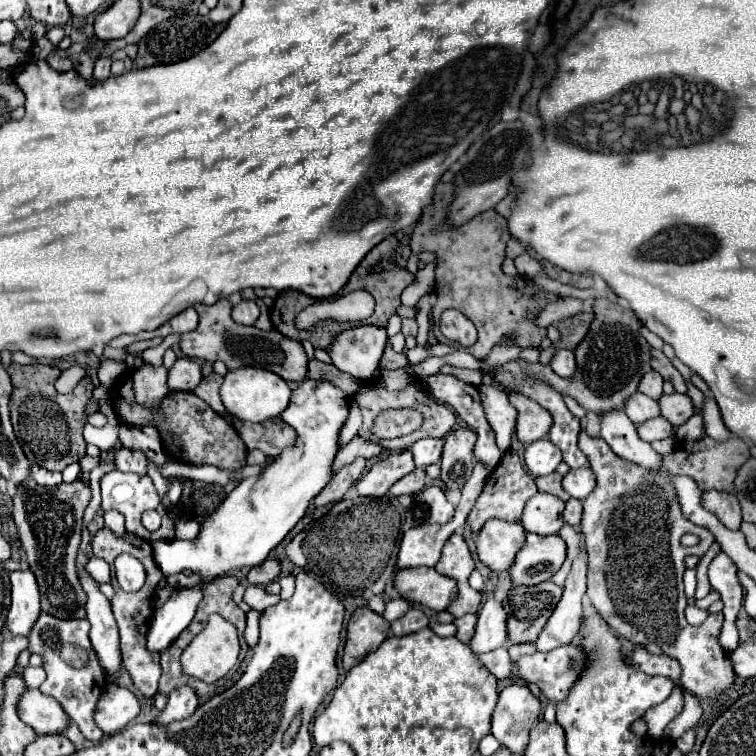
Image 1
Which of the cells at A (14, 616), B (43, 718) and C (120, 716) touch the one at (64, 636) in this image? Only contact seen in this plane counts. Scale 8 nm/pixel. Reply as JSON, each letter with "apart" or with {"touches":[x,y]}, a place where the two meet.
{"A":{"touches":[34,624]},"B":{"touches":[57,701]},"C":{"touches":[94,711]}}

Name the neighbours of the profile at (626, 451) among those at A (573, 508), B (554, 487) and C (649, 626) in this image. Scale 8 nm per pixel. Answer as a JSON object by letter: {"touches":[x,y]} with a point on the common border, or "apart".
{"A":"apart","B":"apart","C":{"touches":[626,459]}}

